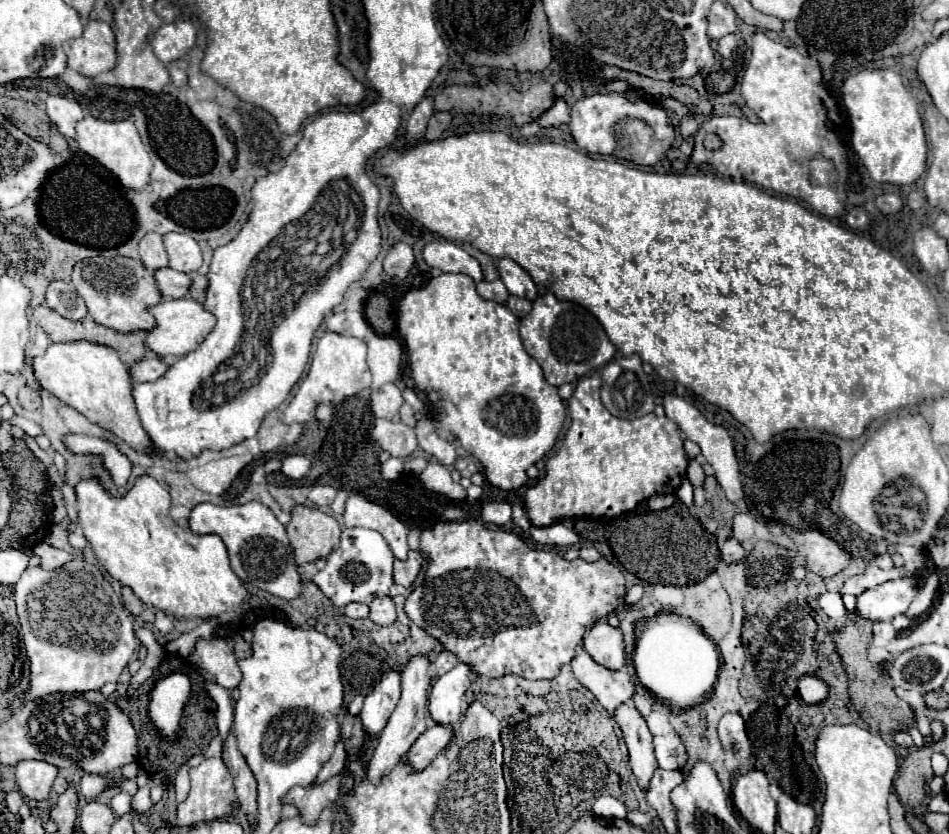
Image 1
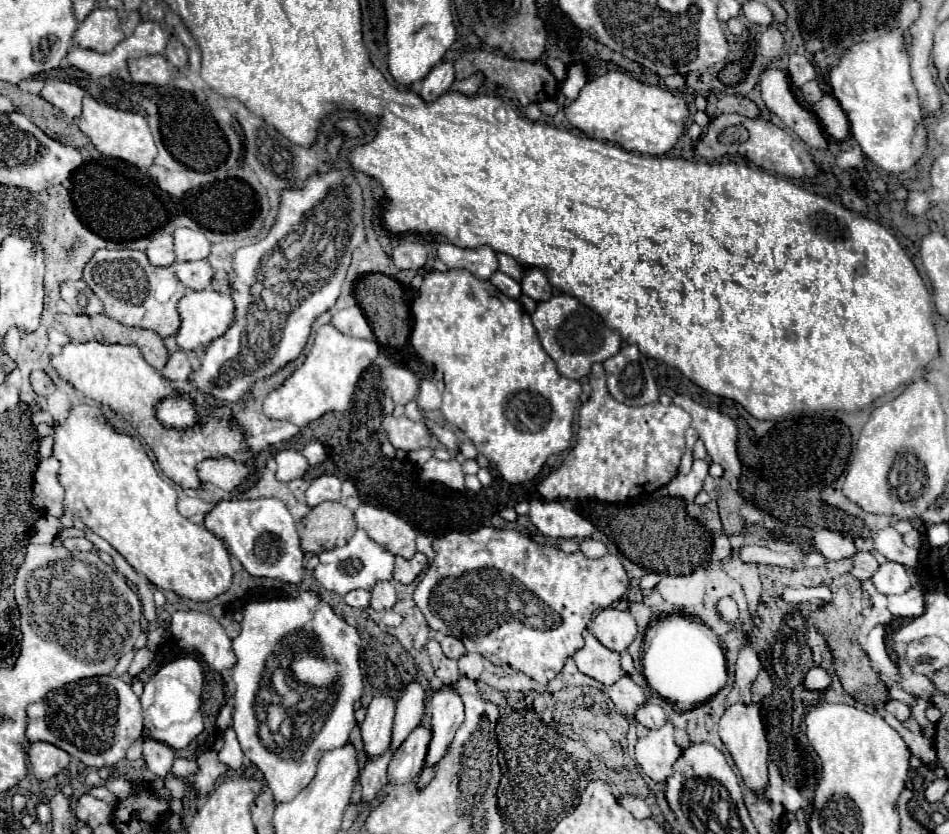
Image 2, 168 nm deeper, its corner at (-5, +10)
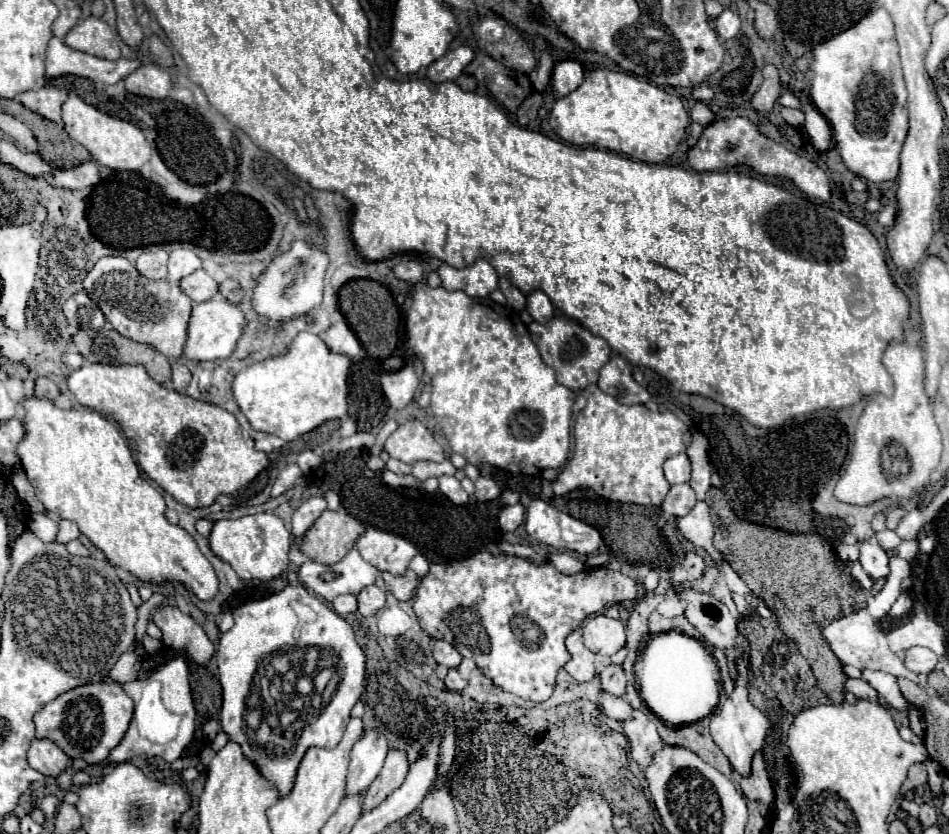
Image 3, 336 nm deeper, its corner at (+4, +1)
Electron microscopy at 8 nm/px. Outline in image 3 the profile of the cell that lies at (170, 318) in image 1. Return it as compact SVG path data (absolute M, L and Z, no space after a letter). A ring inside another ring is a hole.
M216 296L208 302L200 302L192 306L192 314L188 320L188 338L184 344L184 356L188 360L218 360L228 358L236 346L236 340L240 338L240 332L244 330L244 316L238 310L236 304L226 302L224 298Z

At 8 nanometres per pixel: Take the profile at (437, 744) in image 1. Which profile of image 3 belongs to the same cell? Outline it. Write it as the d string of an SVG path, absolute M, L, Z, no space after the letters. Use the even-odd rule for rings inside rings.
M392 748L386 756L386 762L362 798L362 810L372 810L382 800L386 800L396 788L402 786L408 774L408 754L404 750Z

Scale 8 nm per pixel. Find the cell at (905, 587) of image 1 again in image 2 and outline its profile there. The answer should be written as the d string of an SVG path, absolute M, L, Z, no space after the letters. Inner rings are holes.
M883 561L877 569L877 573L873 575L873 583L885 595L889 595L889 593L899 595L899 593L905 593L907 589L911 589L911 577L909 577L907 569L895 561Z

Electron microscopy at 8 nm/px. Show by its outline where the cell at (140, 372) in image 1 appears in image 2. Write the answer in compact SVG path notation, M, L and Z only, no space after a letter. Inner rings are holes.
M177 351L177 353L171 353L169 355L169 361L167 365L163 367L161 375L177 385L183 385L187 383L187 379L191 377L193 369L191 369L191 363L189 363L189 357L185 351Z

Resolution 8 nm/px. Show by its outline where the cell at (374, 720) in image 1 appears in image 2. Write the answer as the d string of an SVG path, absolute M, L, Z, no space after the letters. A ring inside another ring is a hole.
M381 695L369 703L367 717L361 725L361 737L363 737L363 747L367 753L367 759L381 757L383 753L389 751L393 715L395 715L395 703L391 697Z

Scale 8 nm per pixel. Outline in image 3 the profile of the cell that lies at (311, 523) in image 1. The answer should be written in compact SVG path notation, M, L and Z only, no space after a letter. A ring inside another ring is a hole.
M326 510L298 540L298 548L314 562L334 564L354 546L362 530L364 526L346 510Z

